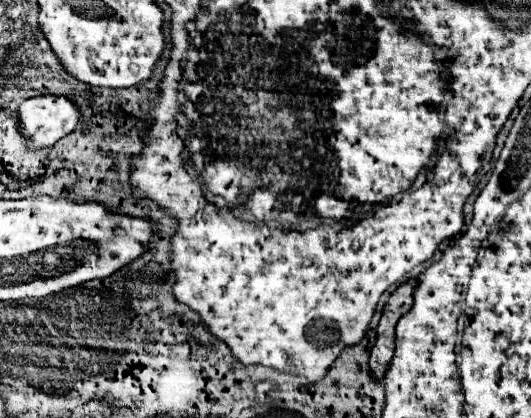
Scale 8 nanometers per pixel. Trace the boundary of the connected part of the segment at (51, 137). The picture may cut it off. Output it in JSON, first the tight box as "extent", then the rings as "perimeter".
{"extent":[16,96,82,150],"perimeter":[[[36,96],[16,108],[18,130],[28,150],[54,146],[80,122],[82,112],[62,96]]]}

